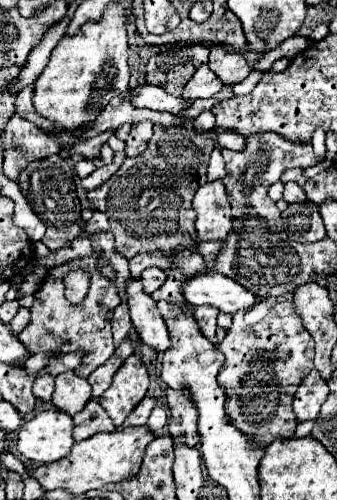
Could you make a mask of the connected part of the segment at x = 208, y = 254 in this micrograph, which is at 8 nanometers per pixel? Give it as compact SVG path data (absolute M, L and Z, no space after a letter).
M207 241L207 243L199 243L199 245L197 245L197 249L199 249L199 253L205 257L205 265L207 265L209 269L213 269L213 263L215 263L219 251L221 251L221 245L223 245L221 241Z

